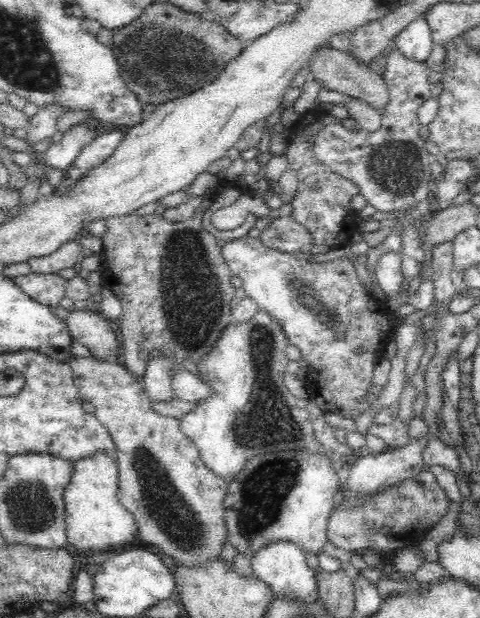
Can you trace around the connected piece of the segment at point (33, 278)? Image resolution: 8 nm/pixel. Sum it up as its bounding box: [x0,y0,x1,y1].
[16,273,67,307]

